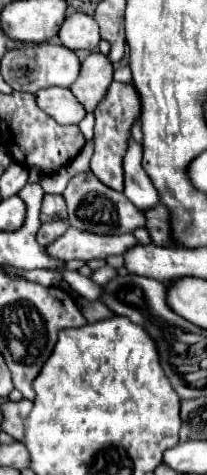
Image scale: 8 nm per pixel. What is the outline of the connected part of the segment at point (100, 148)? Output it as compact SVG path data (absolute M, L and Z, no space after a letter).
M113 81L107 97L95 109L95 153L91 159L91 171L107 187L123 191L123 157L129 147L131 127L141 115L141 97L133 83Z

